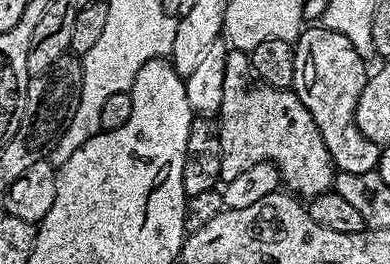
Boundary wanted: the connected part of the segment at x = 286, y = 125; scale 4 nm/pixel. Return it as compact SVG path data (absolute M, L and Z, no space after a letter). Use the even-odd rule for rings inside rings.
M231 51L225 59L225 91L217 120L221 139L220 182L237 179L253 163L271 161L279 168L286 188L300 198L316 197L334 186L337 170L321 131L317 131L317 123L313 123L313 115L309 115L307 101L291 89L278 89L262 81L246 52Z

